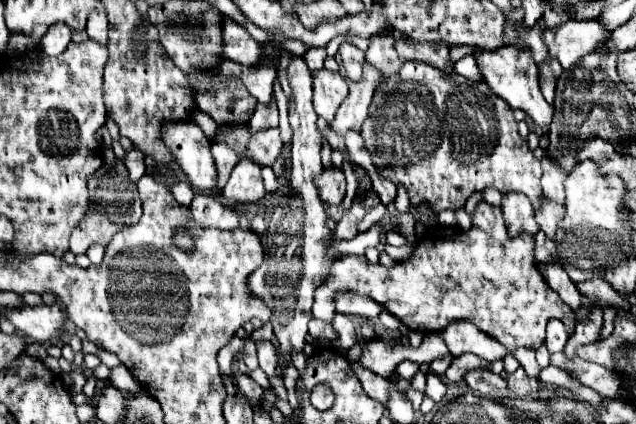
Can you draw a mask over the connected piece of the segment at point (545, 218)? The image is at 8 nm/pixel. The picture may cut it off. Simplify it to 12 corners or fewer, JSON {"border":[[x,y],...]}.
{"border":[[544,201],[536,221],[554,241],[564,207]]}

